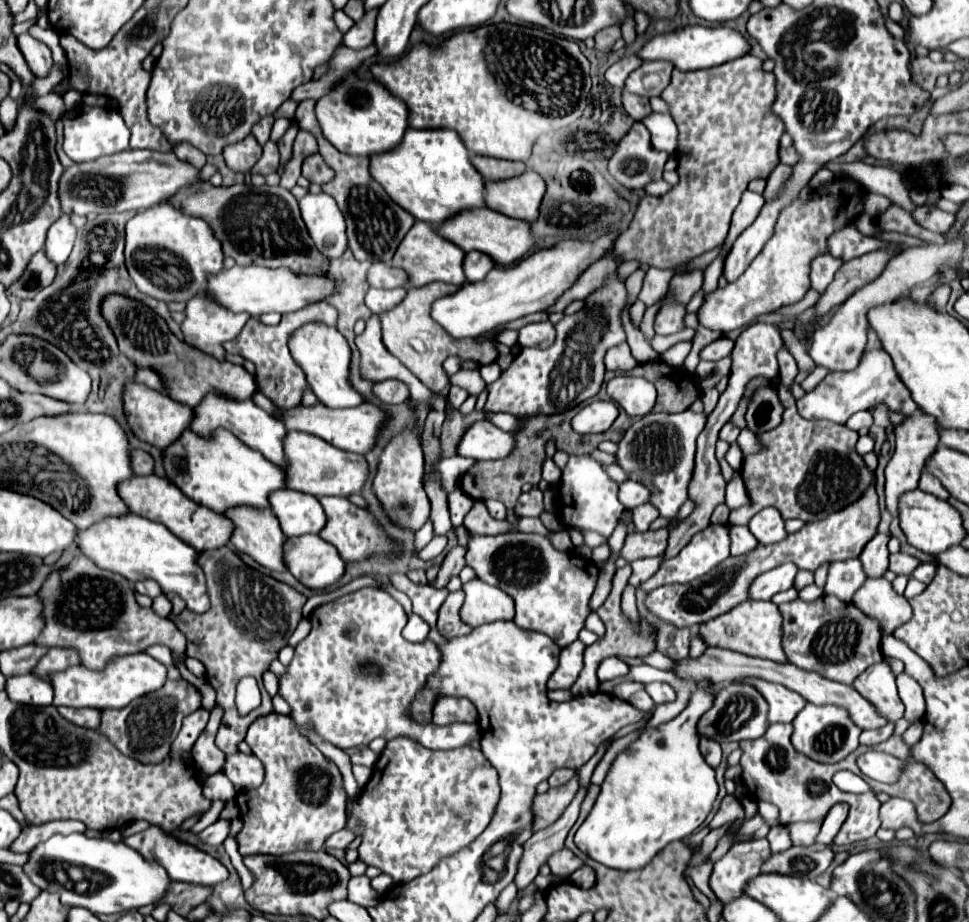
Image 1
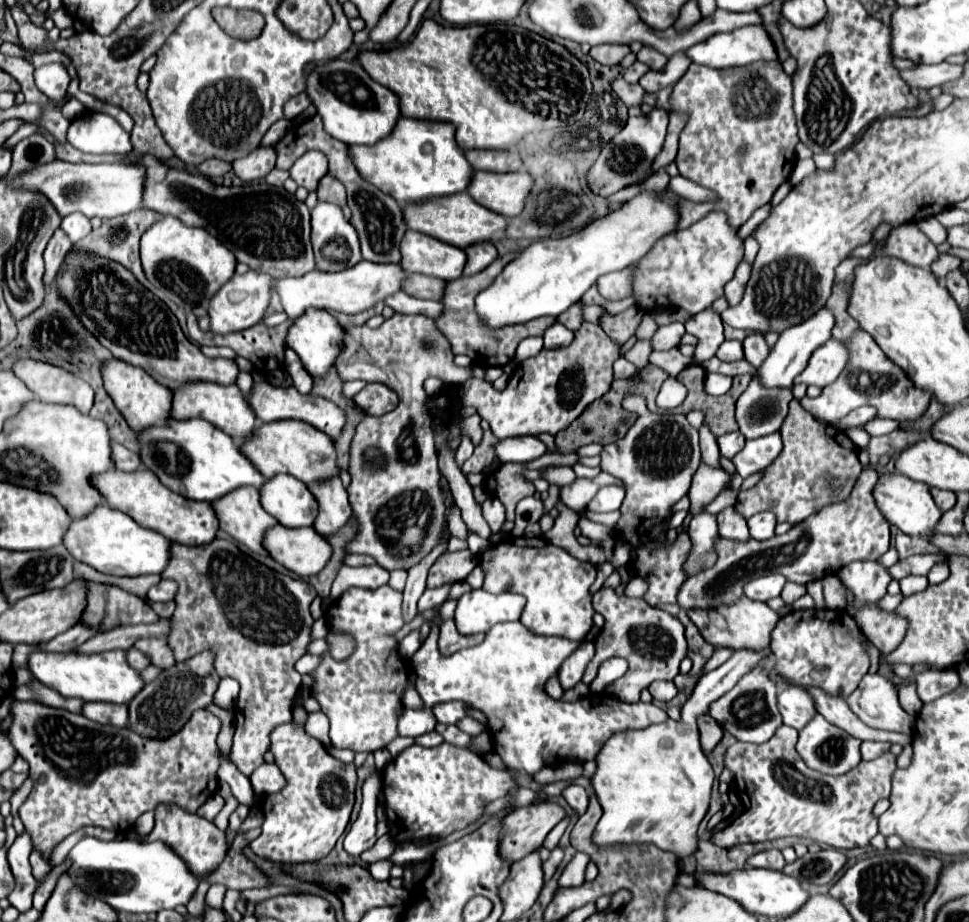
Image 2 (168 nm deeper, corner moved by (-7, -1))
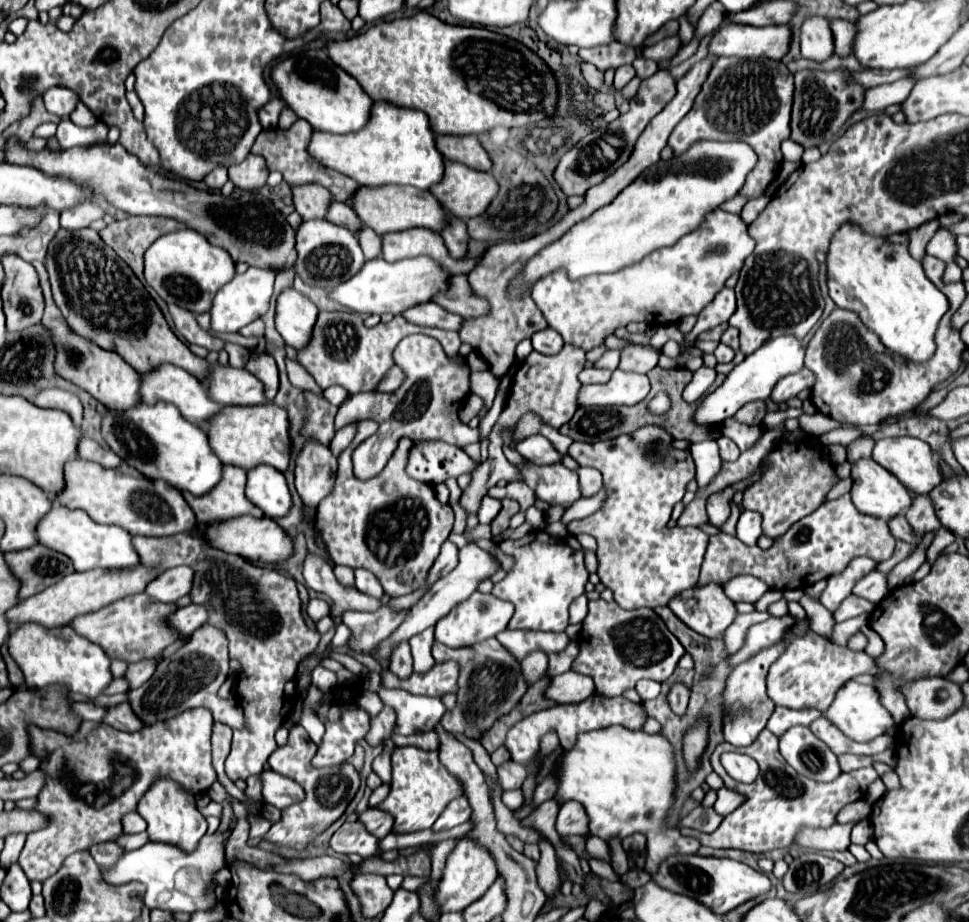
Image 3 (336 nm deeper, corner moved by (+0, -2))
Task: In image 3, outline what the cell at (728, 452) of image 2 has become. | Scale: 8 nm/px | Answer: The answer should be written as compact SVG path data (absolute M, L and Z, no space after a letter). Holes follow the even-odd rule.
M720 436L716 442L718 442L718 446L720 446L720 458L722 458L724 462L734 462L734 460L738 460L740 450L738 450L738 446L736 446L730 438Z

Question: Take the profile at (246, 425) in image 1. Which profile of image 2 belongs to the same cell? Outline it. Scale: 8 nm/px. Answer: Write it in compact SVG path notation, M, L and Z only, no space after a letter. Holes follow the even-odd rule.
M195 381L195 385L183 385L183 389L173 389L173 403L171 403L171 417L173 419L191 419L201 417L211 425L219 427L227 435L231 435L237 443L251 435L257 425L257 419L247 405L243 393L237 385L215 385L209 381Z

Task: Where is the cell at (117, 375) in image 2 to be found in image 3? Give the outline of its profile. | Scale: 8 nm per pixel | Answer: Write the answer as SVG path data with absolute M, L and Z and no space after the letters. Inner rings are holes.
M32 262L38 276L40 276L40 286L44 290L44 300L46 300L46 308L44 308L44 318L42 322L46 326L52 326L52 338L56 338L56 372L74 382L76 386L80 386L82 390L90 392L96 400L100 400L106 408L110 410L118 410L118 412L124 412L124 410L130 410L134 406L140 404L140 382L142 382L142 376L124 362L124 358L120 358L118 354L114 352L108 352L108 350L100 350L96 348L96 344L88 342L86 338L80 338L76 334L72 334L72 330L68 330L68 324L64 322L60 310L56 308L54 300L52 300L52 294L50 294L50 282L48 282L48 272L44 268L42 262Z

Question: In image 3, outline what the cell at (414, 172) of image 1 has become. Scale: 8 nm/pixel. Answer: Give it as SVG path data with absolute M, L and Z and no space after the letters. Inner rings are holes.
M374 102L372 122L360 130L360 134L318 134L312 136L312 156L360 182L360 186L384 186L384 184L408 184L420 190L430 190L444 178L444 156L436 148L436 134L430 128L430 118L420 110L404 110L388 106L388 102Z

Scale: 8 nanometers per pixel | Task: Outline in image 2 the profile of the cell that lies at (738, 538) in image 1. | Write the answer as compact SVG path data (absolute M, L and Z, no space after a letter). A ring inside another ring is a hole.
M727 507L717 513L717 525L719 525L719 535L735 541L747 541L749 531L747 531L747 521L735 513L735 507Z

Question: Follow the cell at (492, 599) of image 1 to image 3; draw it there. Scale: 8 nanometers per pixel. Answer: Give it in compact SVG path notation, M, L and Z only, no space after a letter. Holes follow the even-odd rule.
M474 592L470 598L462 600L458 606L454 606L444 618L436 622L436 640L444 646L450 648L460 648L460 646L470 646L472 642L480 642L484 638L496 636L500 630L504 630L514 614L512 602L500 600L492 594L480 594Z

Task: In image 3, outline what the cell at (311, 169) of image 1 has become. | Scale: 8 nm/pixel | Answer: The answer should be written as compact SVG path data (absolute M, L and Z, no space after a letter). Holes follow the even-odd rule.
M332 200L330 202L328 212L326 212L326 220L330 220L332 224L340 224L340 226L352 230L352 232L356 232L356 230L362 228L360 218L352 210L352 206L350 204L344 204L344 202L338 202L338 200Z

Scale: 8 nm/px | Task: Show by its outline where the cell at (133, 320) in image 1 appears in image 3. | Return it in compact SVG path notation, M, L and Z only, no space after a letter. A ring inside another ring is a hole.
M60 230L48 246L46 270L50 274L54 302L74 334L120 354L138 374L148 374L162 364L174 364L198 380L210 378L210 362L192 354L190 348L176 338L148 290L126 262L116 258L116 252L100 242L96 230Z

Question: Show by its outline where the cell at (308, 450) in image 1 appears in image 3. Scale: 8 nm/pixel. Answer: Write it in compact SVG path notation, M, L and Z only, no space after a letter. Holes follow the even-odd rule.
M276 404L272 406L224 406L224 414L208 426L208 440L224 464L232 464L244 470L256 468L260 464L274 466L280 472L288 470L292 454L290 420L288 412Z

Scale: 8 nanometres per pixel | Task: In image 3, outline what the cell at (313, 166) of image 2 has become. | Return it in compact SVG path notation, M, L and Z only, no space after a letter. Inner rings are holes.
M320 184L292 186L292 194L296 212L300 212L302 220L324 218L324 210L328 208L328 198L332 198L332 194Z

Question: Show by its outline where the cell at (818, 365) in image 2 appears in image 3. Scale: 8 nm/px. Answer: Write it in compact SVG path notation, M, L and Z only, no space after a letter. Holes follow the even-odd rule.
M806 366L796 372L796 374L790 374L786 378L782 378L778 384L776 384L776 390L772 392L772 400L774 402L784 402L796 394L800 394L802 390L812 390L816 384L816 376L814 372L810 372Z

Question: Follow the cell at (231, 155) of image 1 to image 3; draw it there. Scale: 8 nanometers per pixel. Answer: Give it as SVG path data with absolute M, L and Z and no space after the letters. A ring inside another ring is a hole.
M248 154L248 158L242 164L234 164L228 168L230 180L244 190L254 190L266 184L268 178L268 168L266 160L256 154Z

